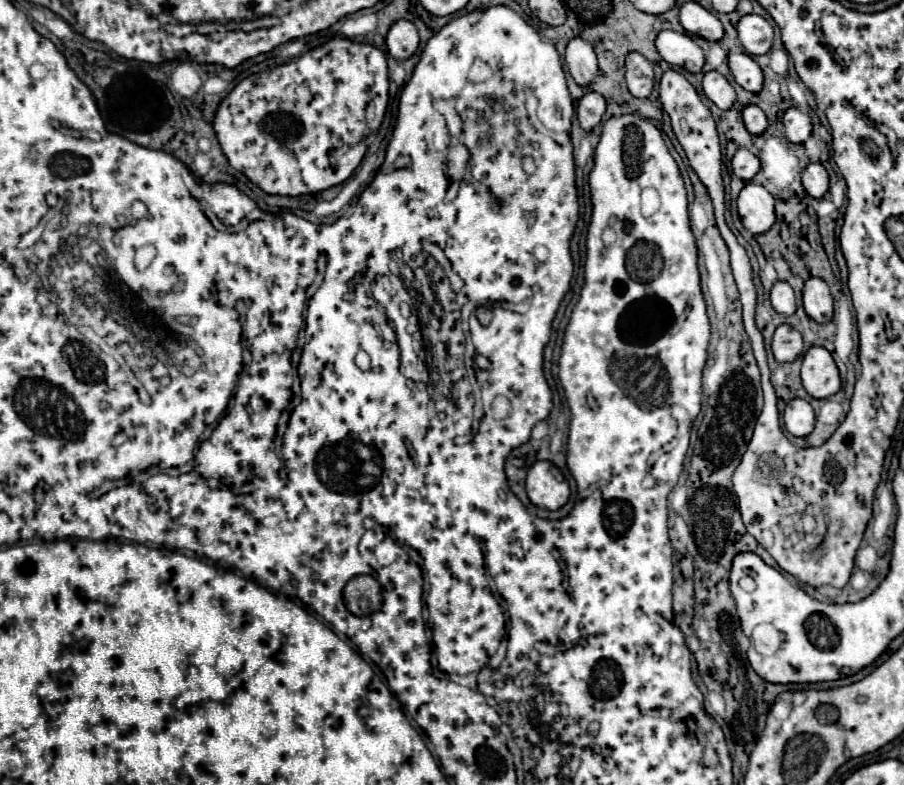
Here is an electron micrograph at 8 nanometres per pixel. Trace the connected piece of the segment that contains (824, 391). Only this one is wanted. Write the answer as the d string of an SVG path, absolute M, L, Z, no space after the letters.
M811 347L803 357L801 379L813 399L827 399L841 389L839 369L825 347Z

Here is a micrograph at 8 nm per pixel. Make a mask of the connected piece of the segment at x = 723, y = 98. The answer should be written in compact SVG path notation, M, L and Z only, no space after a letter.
M709 71L703 77L703 91L705 95L719 107L719 109L731 109L735 103L735 89L731 83L717 71Z

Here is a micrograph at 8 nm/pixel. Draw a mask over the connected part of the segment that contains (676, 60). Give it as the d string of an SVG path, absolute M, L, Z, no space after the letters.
M661 31L657 35L657 51L659 55L675 65L675 67L683 67L691 73L701 73L703 65L705 65L705 57L701 47L687 35L687 33L677 33L677 31Z

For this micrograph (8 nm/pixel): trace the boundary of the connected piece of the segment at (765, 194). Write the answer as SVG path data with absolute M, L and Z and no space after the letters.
M747 183L737 199L739 215L743 225L753 233L761 235L775 223L775 199L773 195L755 183Z

